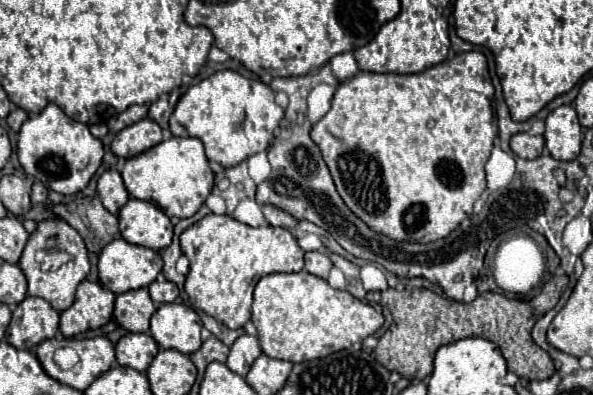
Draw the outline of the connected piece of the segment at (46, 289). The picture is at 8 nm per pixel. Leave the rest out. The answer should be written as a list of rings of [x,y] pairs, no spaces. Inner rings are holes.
[[[48,218],[38,222],[38,228],[34,234],[30,234],[30,240],[22,252],[18,266],[22,268],[28,280],[28,294],[44,298],[58,312],[64,312],[72,306],[76,286],[90,272],[90,260],[84,240],[72,226],[68,226],[64,220],[58,218]]]

